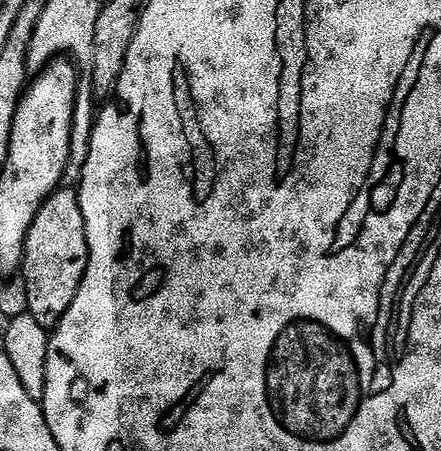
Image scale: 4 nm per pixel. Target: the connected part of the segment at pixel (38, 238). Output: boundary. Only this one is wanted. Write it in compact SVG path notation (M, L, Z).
M66 186L60 187L44 200L39 208L37 218L33 218L33 226L23 246L23 266L21 283L23 295L27 297L26 315L31 316L41 327L51 330L71 305L71 299L83 280L83 271L87 268L87 235L85 234L85 218L81 214L78 195Z

